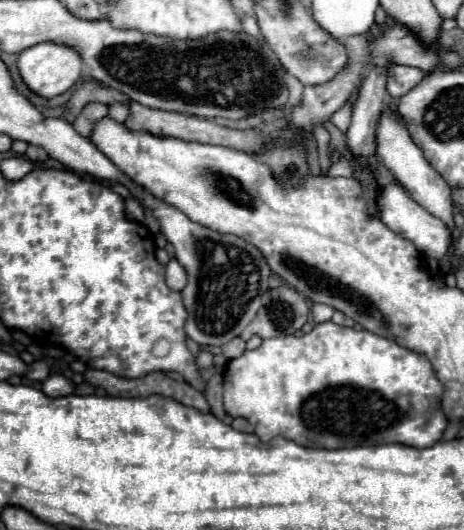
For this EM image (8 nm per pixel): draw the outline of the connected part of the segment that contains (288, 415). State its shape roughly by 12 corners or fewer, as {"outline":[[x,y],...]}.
{"outline":[[333,322],[229,360],[261,442],[429,448],[425,356]]}

